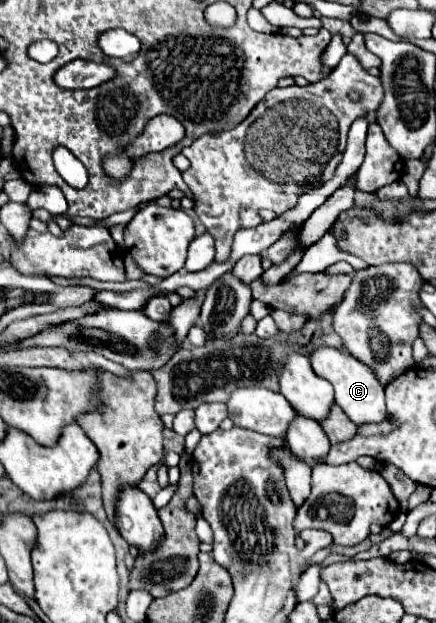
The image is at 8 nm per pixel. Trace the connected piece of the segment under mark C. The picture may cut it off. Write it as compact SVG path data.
M317 348L311 354L311 366L317 376L329 380L335 388L335 402L343 408L343 412L355 422L355 424L369 424L369 422L383 422L387 418L385 410L385 396L379 380L375 374L355 360L351 354L335 350L335 348Z

